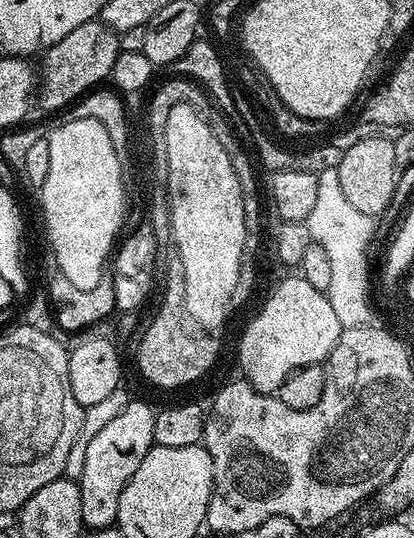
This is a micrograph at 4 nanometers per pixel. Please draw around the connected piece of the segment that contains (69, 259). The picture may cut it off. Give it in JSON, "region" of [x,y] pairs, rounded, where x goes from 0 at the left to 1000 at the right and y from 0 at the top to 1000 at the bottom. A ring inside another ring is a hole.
{"region":[[[164,221],[155,230],[138,240],[135,245],[123,245],[116,251],[116,284],[111,290],[111,316],[106,320],[106,336],[94,342],[92,355],[97,355],[97,385],[106,390],[101,413],[111,424],[114,444],[126,457],[130,478],[138,481],[138,493],[145,496],[150,511],[159,515],[159,522],[174,524],[186,537],[227,537],[227,530],[237,530],[237,522],[256,517],[256,504],[251,504],[251,487],[263,481],[275,467],[275,454],[271,450],[280,444],[280,435],[292,435],[292,383],[302,377],[295,322],[287,318],[283,286],[275,281],[275,270],[266,262],[256,240],[246,240],[246,232],[237,232],[237,225],[217,225],[215,221]]]}

